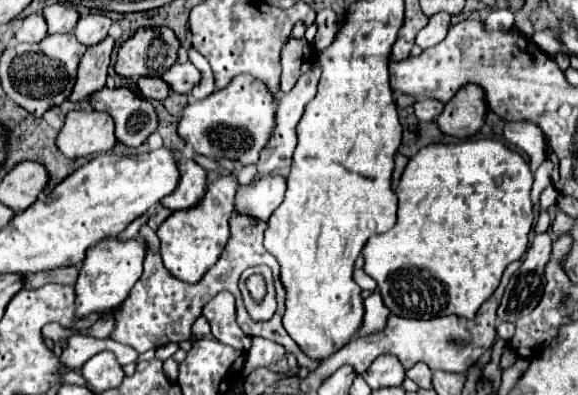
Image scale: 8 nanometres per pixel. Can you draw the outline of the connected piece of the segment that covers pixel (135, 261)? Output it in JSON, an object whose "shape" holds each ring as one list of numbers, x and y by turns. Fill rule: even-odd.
{"shape":[[109,237,89,247,85,255,85,263,79,269,79,279,75,283,77,315,83,317,95,311,109,311,111,307,119,305,129,295,135,281,141,277,145,253,147,253,147,241,143,237,133,237,125,241,117,237]]}

